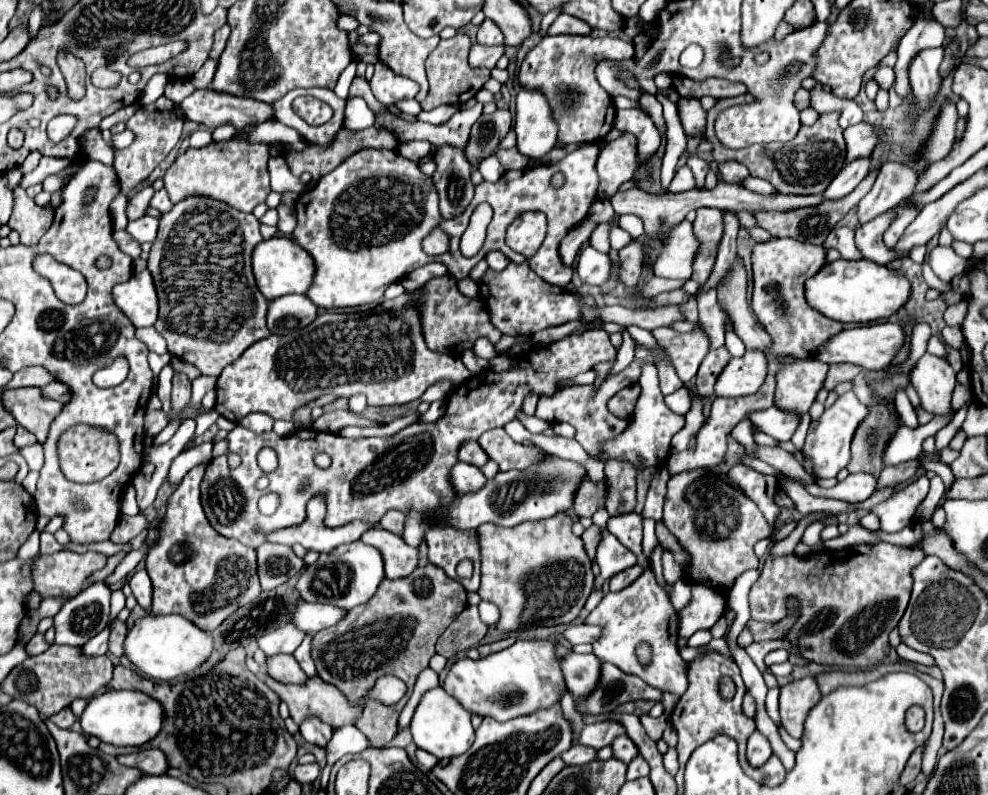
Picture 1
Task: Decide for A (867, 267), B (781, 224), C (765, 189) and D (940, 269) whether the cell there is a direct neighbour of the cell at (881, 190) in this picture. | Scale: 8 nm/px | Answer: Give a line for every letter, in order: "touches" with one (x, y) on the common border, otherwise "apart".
A: apart
B: touches (871, 188)
C: apart
D: apart

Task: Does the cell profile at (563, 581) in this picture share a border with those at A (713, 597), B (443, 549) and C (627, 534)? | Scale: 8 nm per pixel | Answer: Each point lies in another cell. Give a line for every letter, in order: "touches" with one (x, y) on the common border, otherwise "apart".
A: apart
B: touches (479, 559)
C: apart

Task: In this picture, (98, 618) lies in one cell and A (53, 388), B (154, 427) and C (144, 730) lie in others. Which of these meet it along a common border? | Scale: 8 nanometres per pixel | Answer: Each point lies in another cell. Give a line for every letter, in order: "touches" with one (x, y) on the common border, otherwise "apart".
A: apart
B: apart
C: apart

